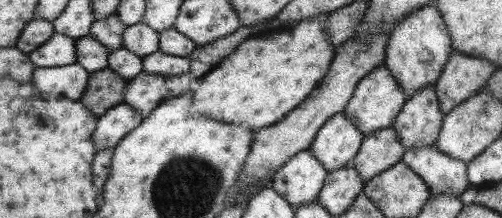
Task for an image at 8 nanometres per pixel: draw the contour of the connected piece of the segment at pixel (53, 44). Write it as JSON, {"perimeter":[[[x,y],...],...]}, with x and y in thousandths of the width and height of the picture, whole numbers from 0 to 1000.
{"perimeter":[[[106,151],[84,211],[54,243],[54,261],[74,312],[145,294],[151,284],[147,179]]]}

